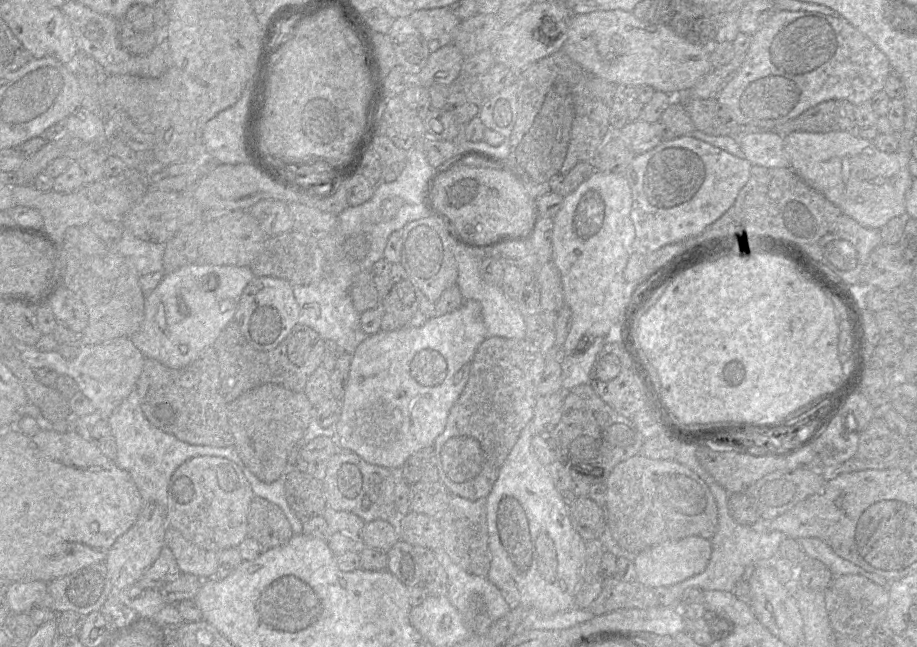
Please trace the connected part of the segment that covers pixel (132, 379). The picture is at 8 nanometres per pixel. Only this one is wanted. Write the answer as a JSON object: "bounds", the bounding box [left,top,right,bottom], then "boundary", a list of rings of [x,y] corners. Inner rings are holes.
{"bounds":[14,337,145,419],"boundary":[[[120,337],[98,345],[79,345],[79,353],[74,359],[66,359],[58,351],[41,352],[35,346],[29,346],[14,339],[14,346],[21,360],[34,371],[49,368],[58,375],[74,379],[79,391],[93,404],[97,418],[106,419],[137,388],[137,382],[143,370],[145,357],[127,337]]]}

